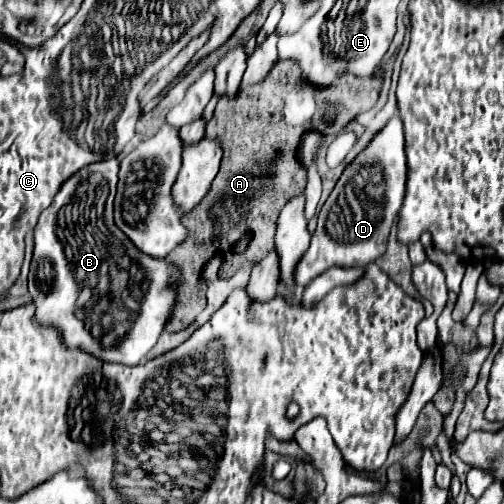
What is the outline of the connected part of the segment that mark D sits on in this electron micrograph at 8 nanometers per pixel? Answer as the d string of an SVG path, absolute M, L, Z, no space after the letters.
M394 115L382 131L346 165L334 191L318 213L318 227L312 235L308 253L296 267L296 283L308 285L330 267L362 267L376 261L386 251L390 227L404 201L406 155L402 119Z

